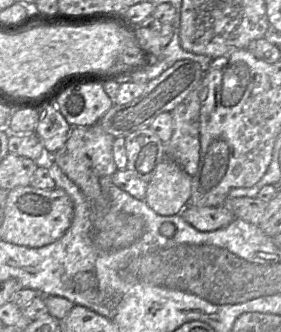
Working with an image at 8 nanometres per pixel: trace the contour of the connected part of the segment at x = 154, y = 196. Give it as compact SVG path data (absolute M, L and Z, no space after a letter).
M166 156L148 182L144 201L157 214L173 216L189 204L191 193L192 177Z

